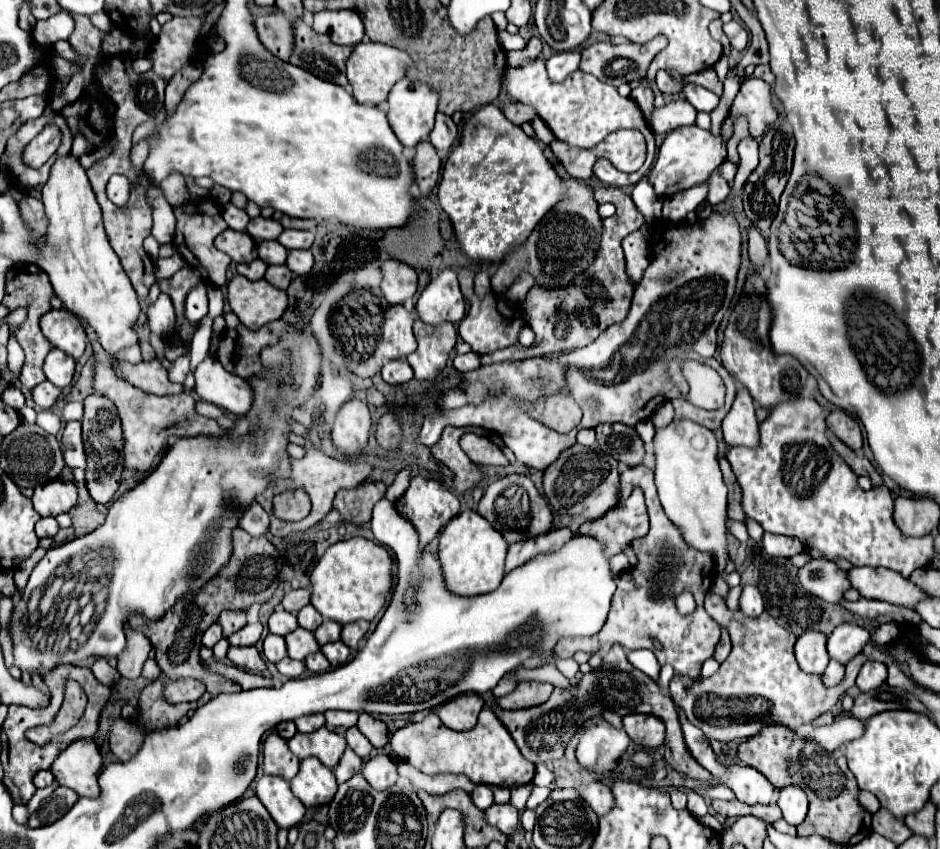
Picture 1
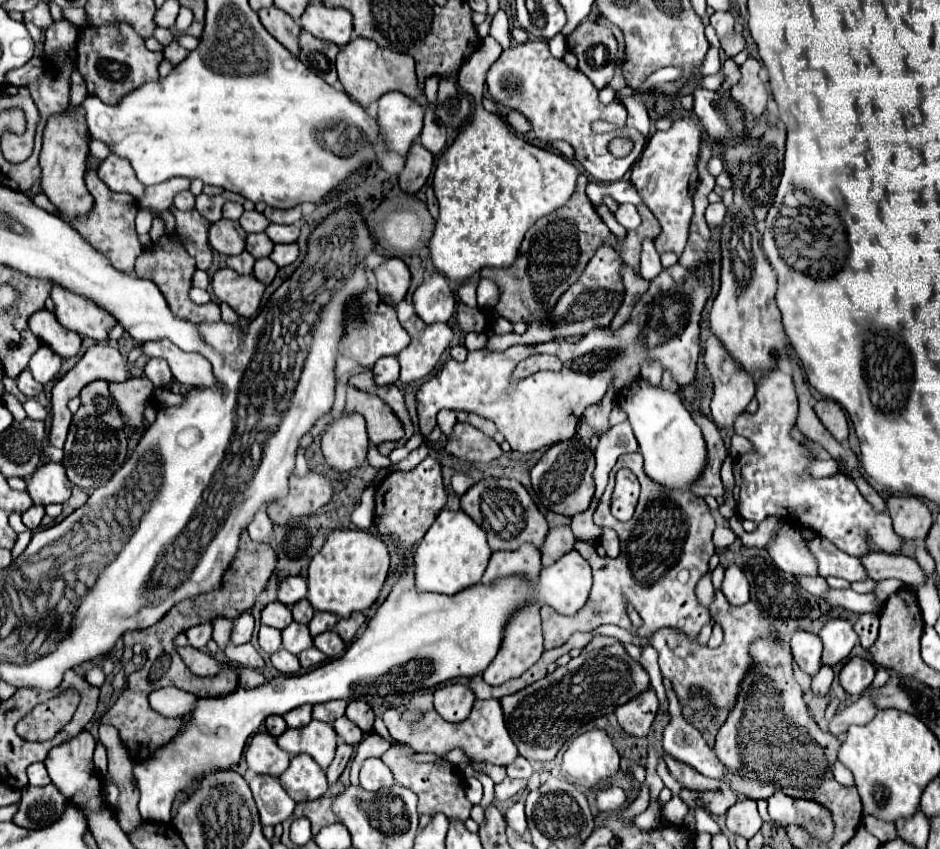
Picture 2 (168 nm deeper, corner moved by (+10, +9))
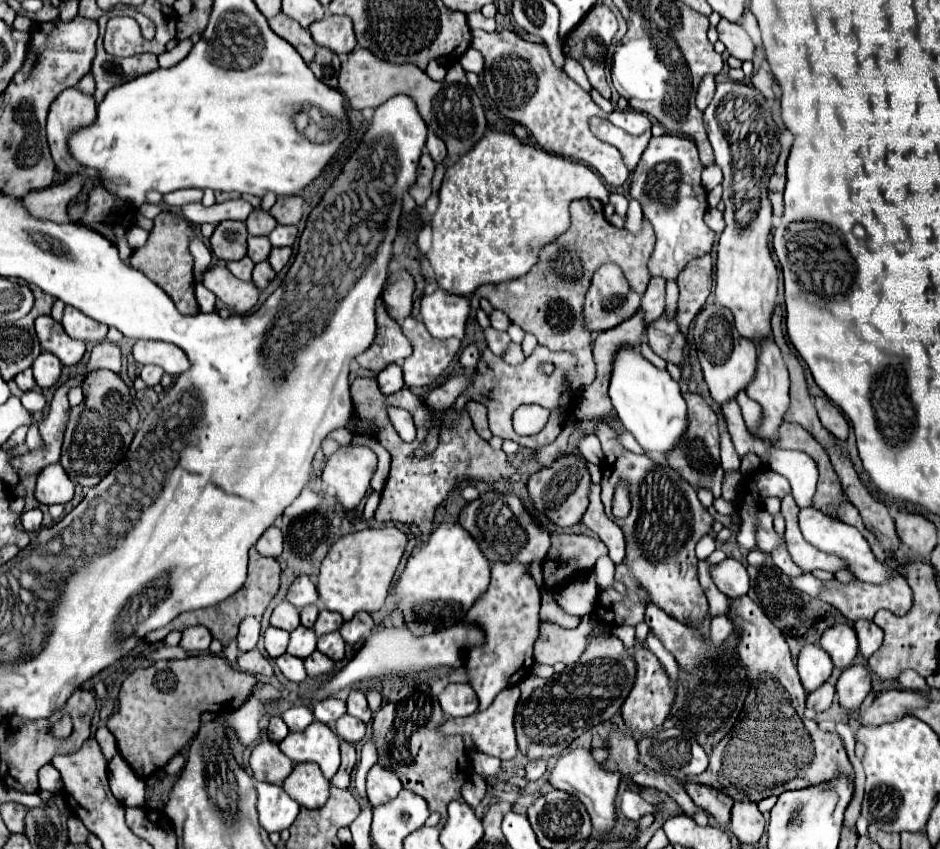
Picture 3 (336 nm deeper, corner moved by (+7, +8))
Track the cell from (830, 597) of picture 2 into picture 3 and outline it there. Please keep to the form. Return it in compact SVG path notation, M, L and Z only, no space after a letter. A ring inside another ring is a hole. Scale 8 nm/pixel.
M805 573L805 575L801 575L801 577L795 577L795 579L791 579L793 581L793 585L801 591L801 593L807 593L809 597L821 597L821 591L825 589L825 581L821 581L821 579L815 579L811 573Z

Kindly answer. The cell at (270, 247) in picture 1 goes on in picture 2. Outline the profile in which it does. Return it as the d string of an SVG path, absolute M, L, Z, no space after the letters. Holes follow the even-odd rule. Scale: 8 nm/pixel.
M262 232L262 234L248 234L246 236L246 252L250 252L254 258L264 258L270 256L274 244L270 242L270 238Z

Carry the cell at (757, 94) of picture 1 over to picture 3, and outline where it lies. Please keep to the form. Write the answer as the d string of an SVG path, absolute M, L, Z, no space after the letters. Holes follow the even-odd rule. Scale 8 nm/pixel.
M762 71L757 72L757 74L751 77L752 85L760 90L760 92L765 95L767 99L771 99L771 93L773 93L773 82L773 76L770 73L763 73Z

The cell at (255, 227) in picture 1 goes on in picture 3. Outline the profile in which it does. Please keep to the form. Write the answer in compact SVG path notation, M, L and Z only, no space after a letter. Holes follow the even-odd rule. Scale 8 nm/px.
M255 209L249 217L247 217L247 231L249 231L249 235L269 235L275 227L277 227L277 221L269 215L269 213L265 213L265 211L261 211L261 209Z

